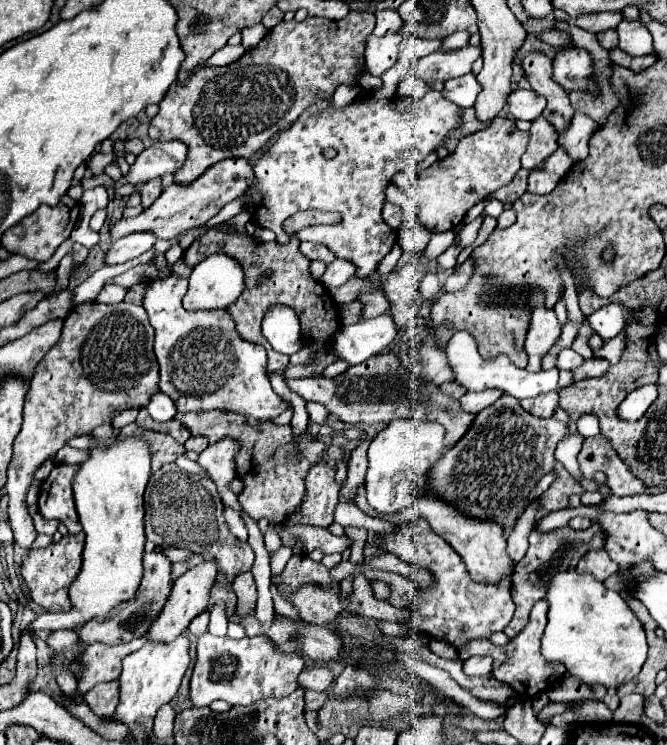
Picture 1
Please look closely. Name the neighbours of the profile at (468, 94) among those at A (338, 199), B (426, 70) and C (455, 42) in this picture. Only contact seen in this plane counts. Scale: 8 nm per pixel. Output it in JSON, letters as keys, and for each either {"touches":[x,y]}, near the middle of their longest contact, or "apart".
{"A":{"touches":[449,100]},"B":{"touches":[458,77]},"C":"apart"}

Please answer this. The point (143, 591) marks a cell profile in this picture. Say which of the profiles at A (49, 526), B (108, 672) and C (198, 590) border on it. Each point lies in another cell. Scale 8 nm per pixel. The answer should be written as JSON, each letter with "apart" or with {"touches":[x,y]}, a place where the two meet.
{"A":"apart","B":{"touches":[106,643]},"C":{"touches":[163,607]}}

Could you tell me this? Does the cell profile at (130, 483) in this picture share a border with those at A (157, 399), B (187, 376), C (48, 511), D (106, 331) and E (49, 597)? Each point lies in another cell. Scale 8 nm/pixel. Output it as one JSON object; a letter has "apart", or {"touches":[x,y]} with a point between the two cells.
{"A":"apart","B":"apart","C":{"touches":[74,499]},"D":{"touches":[100,425]},"E":{"touches":[73,578]}}

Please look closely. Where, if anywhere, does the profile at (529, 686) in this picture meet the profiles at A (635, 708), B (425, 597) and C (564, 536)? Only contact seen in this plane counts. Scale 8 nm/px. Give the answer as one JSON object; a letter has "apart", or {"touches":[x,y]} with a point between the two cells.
{"A":"apart","B":{"touches":[473,640]},"C":{"touches":[529,616]}}

